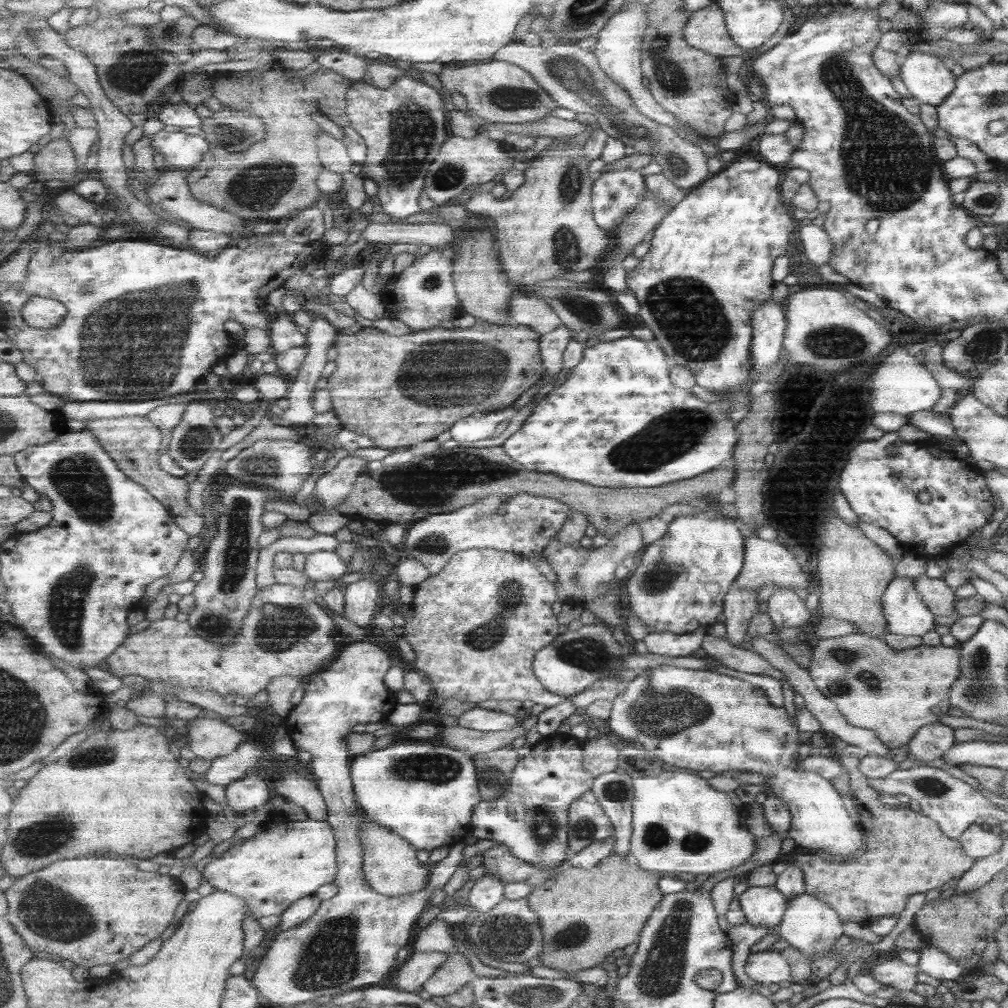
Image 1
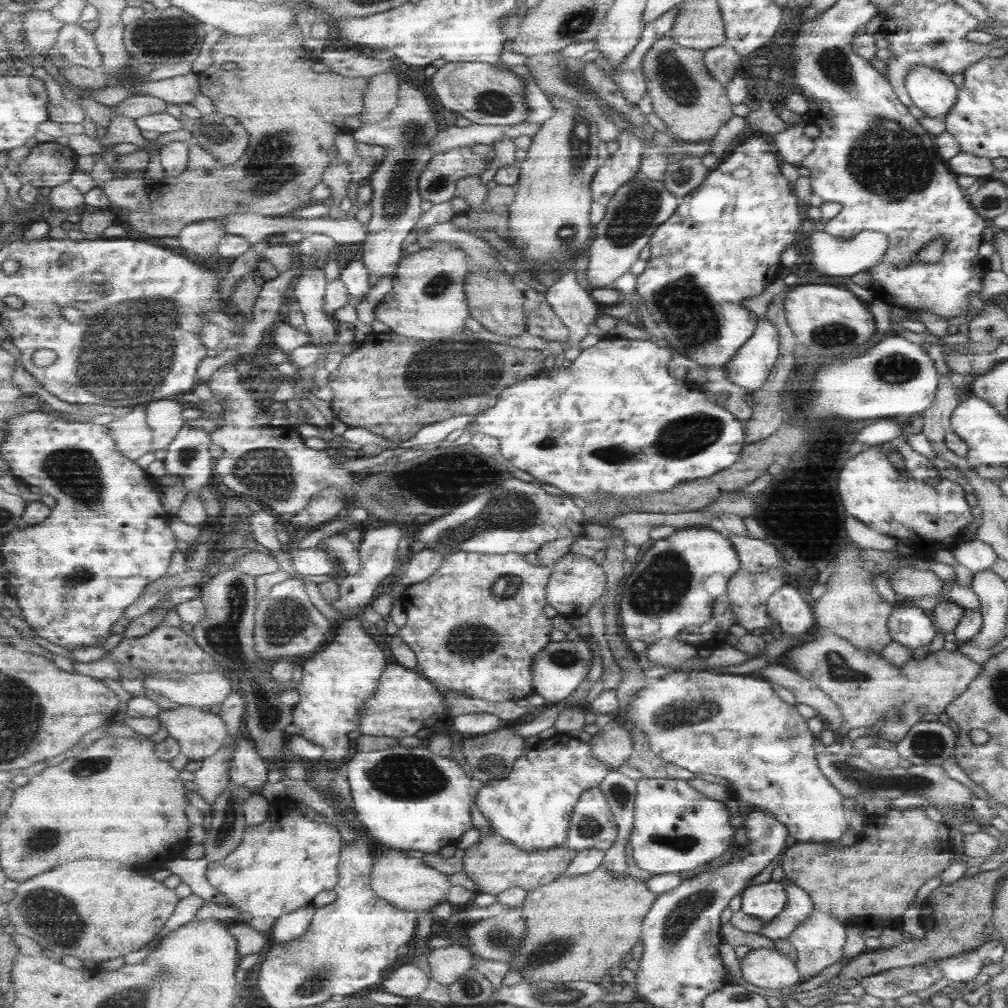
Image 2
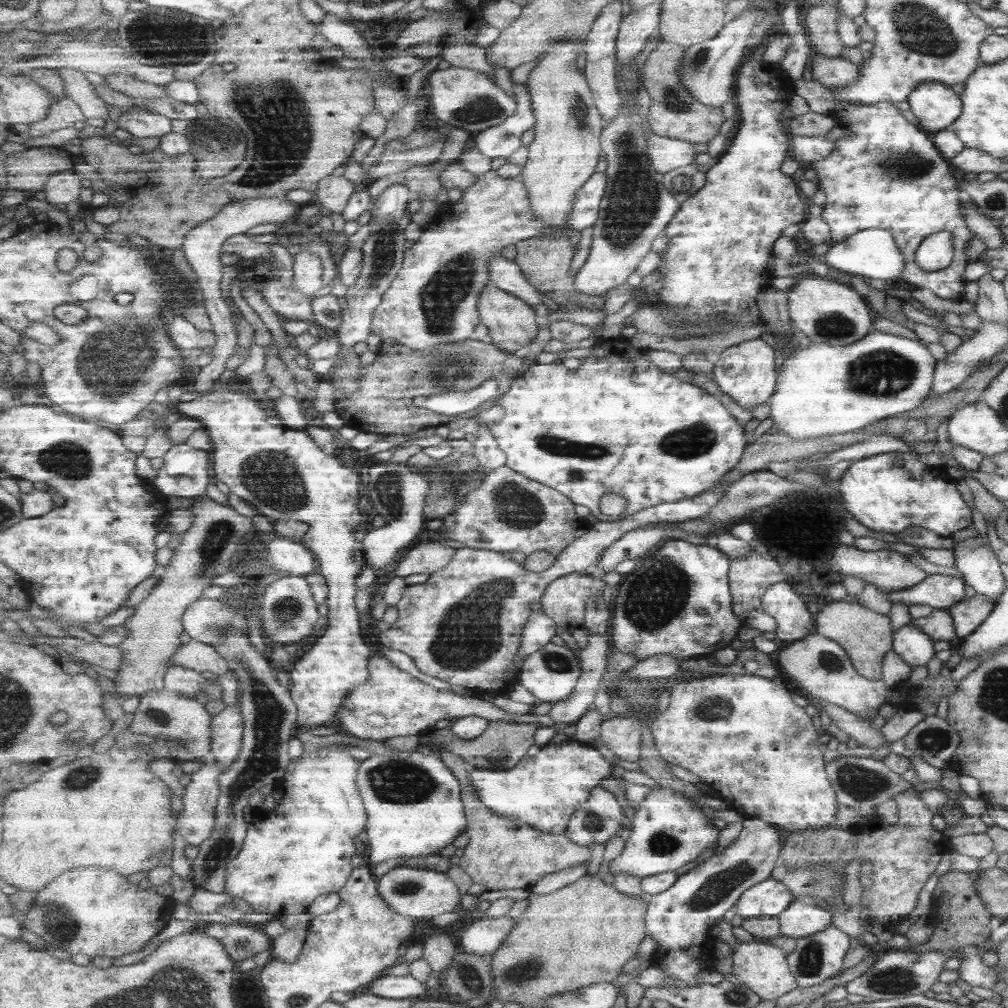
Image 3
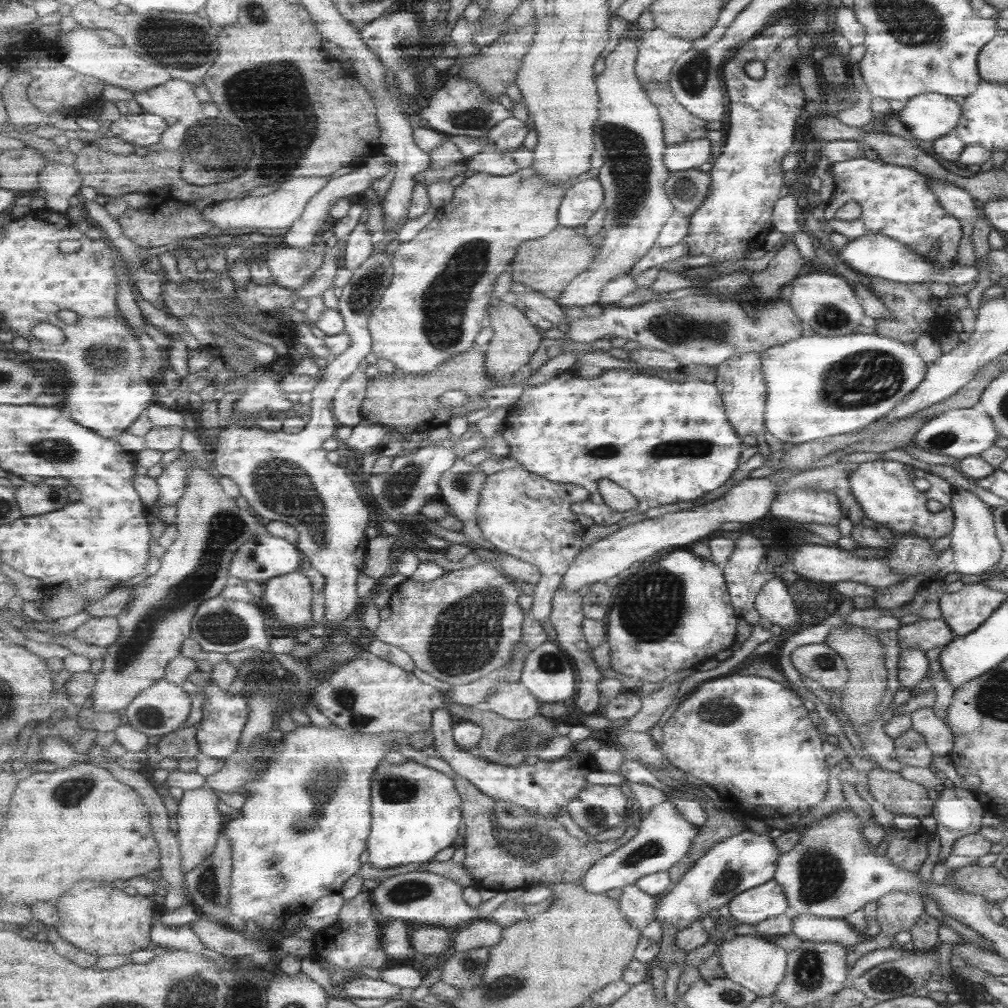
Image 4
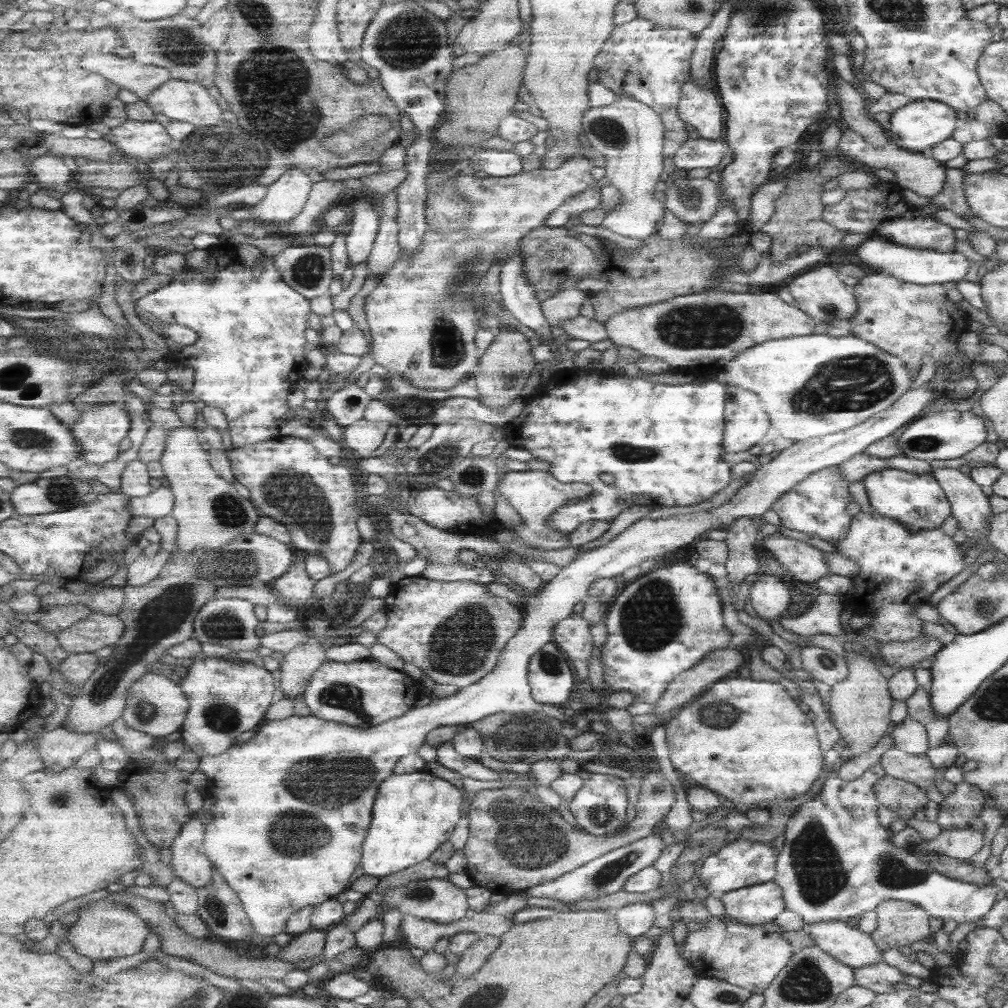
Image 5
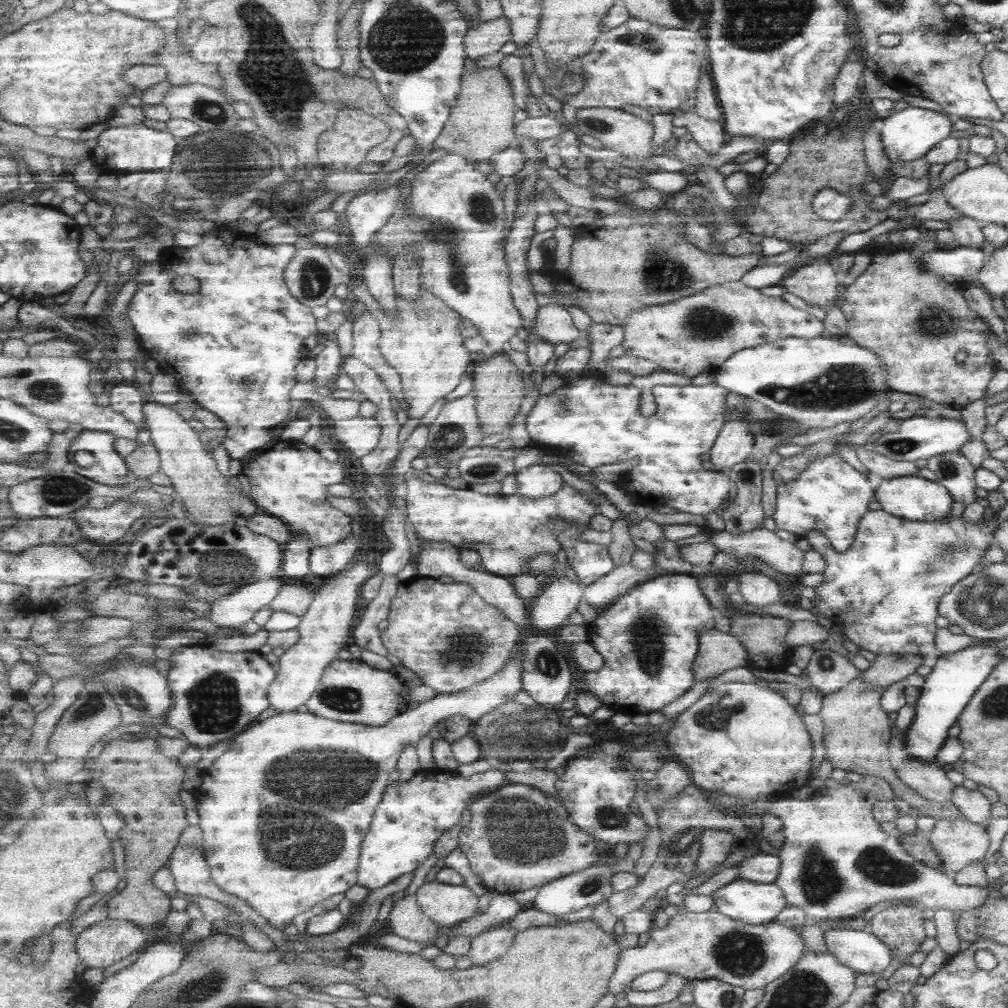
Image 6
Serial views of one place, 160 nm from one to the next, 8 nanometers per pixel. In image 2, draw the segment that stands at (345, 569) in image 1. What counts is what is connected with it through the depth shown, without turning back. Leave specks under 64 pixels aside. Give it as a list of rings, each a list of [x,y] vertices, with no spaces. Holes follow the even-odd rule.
[[[297,546],[290,548],[294,569],[305,576],[323,576],[323,574],[333,575],[340,568],[339,562],[332,555],[323,549],[299,550]]]

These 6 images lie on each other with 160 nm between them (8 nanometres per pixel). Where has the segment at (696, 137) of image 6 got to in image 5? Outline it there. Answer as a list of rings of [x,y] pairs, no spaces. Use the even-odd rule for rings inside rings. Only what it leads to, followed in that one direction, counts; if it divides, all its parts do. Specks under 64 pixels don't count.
[[[691,75],[685,82],[683,93],[685,95],[676,108],[679,116],[689,126],[693,126],[701,138],[709,140],[721,138],[727,122],[726,110],[717,93],[715,82],[700,85]]]

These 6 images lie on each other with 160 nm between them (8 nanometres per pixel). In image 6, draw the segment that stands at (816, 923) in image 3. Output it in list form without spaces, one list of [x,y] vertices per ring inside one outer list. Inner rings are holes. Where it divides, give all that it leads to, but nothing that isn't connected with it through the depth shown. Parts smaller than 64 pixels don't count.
[[[843,928],[824,929],[823,941],[827,953],[859,974],[871,973],[879,976],[892,959],[889,948],[867,929],[860,931]]]

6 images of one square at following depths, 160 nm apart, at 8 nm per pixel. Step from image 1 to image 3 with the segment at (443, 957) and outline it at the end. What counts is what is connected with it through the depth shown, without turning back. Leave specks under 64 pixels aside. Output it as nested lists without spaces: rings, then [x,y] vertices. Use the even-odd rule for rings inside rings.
[[[409,973],[401,976],[383,975],[371,983],[370,989],[369,993],[393,1000],[415,998],[428,992],[426,983],[414,979]]]

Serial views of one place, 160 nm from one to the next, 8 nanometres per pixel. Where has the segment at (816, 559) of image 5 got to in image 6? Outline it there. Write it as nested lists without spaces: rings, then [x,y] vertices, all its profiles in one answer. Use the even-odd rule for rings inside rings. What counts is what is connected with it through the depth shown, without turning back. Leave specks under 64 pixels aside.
[[[758,529],[741,535],[733,535],[724,530],[711,533],[709,542],[713,542],[719,550],[725,551],[730,558],[757,558],[776,571],[798,578],[806,574],[803,570],[805,551],[799,546],[795,547],[793,542],[781,540],[771,530]]]

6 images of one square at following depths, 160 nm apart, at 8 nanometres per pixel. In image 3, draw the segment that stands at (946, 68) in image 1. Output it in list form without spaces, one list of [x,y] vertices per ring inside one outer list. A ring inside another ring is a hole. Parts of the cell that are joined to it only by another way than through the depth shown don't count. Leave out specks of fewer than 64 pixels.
[[[937,82],[919,83],[906,98],[921,130],[932,134],[947,129],[959,116],[961,101],[950,86]]]

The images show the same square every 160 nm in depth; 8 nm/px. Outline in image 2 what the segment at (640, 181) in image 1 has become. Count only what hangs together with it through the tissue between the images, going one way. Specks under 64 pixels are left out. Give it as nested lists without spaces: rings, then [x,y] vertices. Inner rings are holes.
[[[623,131],[618,141],[618,151],[599,167],[592,182],[594,204],[591,220],[595,225],[603,220],[618,190],[638,176],[642,166],[644,148],[641,137],[634,132]]]

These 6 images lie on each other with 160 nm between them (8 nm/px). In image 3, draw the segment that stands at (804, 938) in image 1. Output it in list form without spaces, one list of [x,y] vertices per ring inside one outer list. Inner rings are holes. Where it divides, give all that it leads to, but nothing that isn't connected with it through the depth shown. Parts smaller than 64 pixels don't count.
[[[827,926],[813,936],[799,939],[795,951],[788,956],[798,987],[817,987],[823,980],[837,976],[841,972],[847,949],[852,944],[854,943],[847,934],[833,926]]]

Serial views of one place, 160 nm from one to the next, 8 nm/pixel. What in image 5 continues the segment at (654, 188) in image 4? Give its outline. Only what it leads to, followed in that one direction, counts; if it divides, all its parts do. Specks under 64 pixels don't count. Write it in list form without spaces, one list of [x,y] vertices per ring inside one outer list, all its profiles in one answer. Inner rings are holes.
[[[625,93],[615,95],[617,95],[616,101],[611,105],[591,107],[583,121],[584,134],[592,146],[591,148],[600,152],[604,157],[603,168],[606,171],[605,176],[609,179],[609,184],[618,188],[623,195],[621,204],[606,214],[601,226],[621,236],[643,241],[658,232],[657,222],[664,220],[663,216],[665,216],[666,204],[657,198],[657,184],[659,184],[659,180],[664,179],[666,125],[662,121],[661,113],[652,106],[635,100]],[[577,287],[561,289],[555,296],[542,302],[544,315],[552,326],[562,326],[562,322],[582,314],[582,307],[590,299],[589,291]]]

